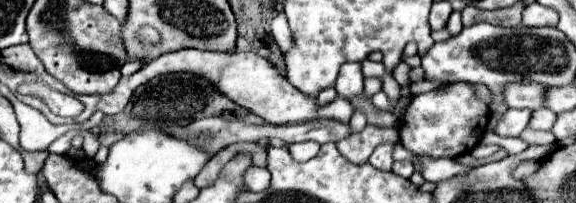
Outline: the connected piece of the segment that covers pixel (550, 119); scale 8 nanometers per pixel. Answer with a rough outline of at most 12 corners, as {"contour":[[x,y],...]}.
{"contour":[[548,109],[532,111],[530,127],[550,131],[556,113]]}

